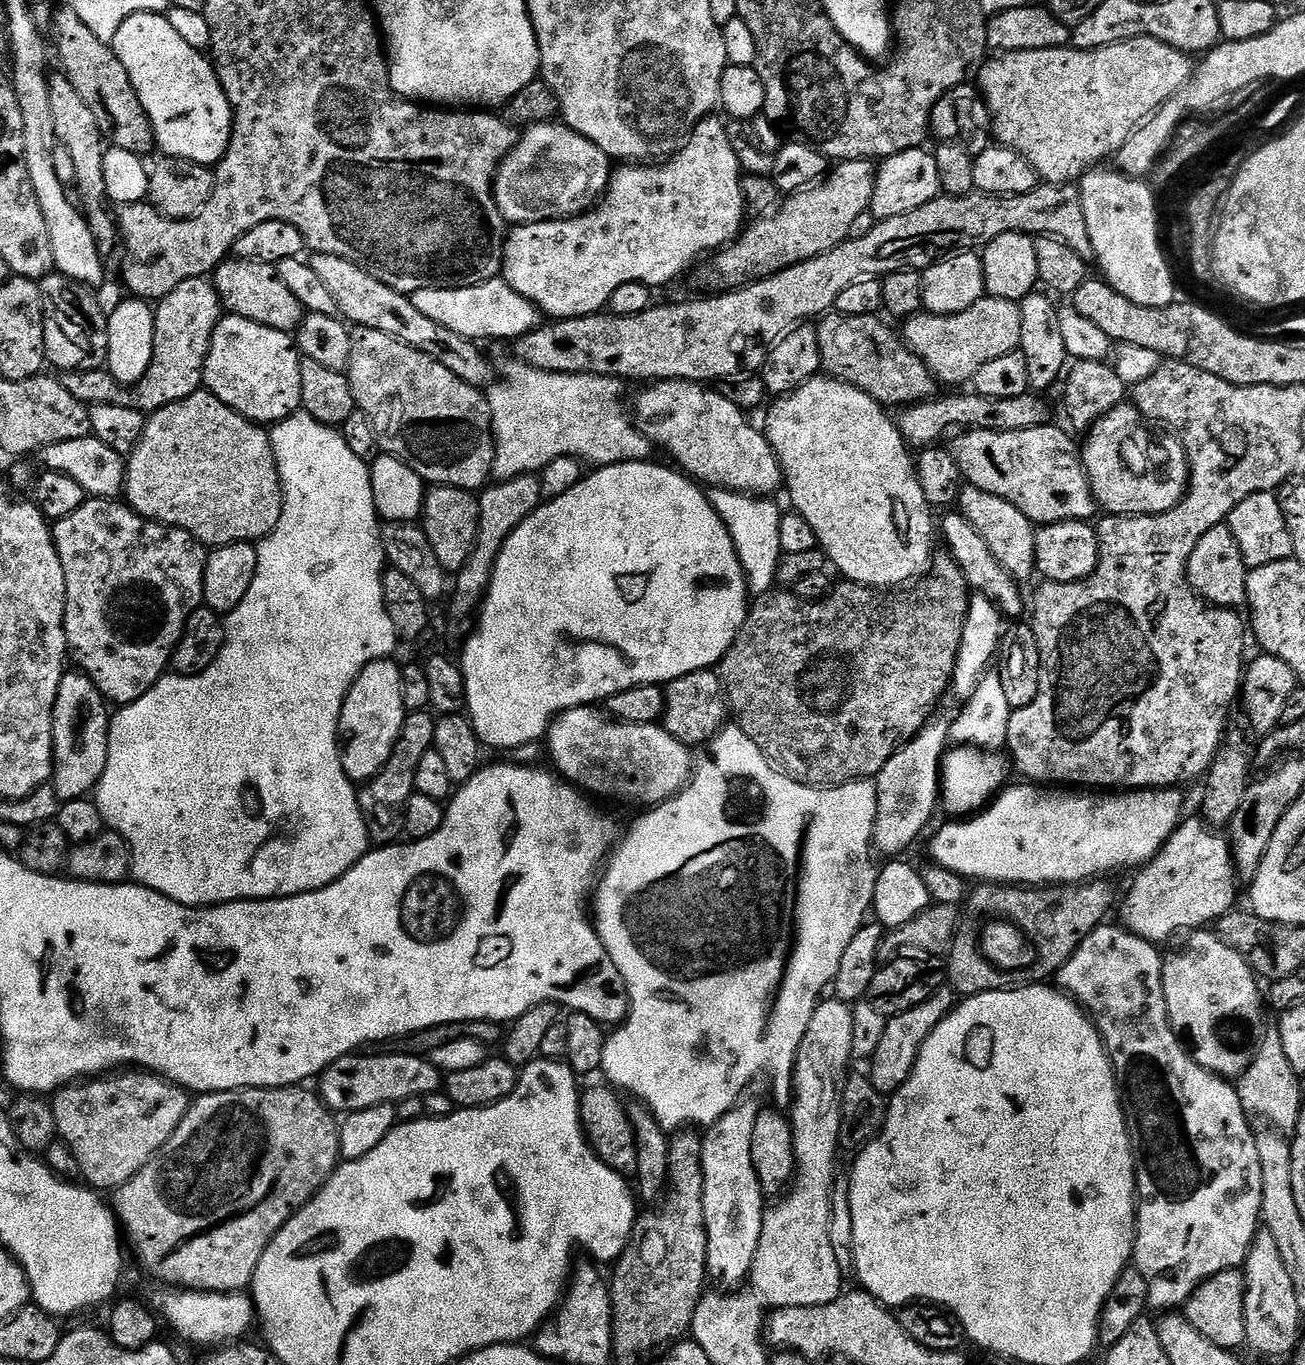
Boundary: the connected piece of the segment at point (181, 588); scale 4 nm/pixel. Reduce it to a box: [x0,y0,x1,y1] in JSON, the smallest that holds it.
[51,499,206,706]

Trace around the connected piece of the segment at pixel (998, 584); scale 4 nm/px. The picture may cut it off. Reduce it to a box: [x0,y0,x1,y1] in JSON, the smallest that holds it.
[938,510,1026,618]

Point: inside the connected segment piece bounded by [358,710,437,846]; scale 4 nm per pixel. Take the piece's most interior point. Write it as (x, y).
(382, 800)

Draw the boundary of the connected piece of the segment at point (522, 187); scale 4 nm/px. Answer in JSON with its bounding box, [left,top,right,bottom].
[496,124,613,226]

